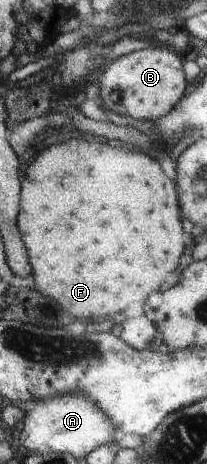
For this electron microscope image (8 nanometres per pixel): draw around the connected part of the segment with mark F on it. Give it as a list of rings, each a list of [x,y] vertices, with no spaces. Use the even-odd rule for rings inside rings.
[[[74,139],[70,143],[56,145],[52,149],[49,147],[48,151],[44,151],[40,155],[38,165],[34,165],[34,167],[36,167],[34,175],[26,175],[26,181],[23,183],[26,203],[22,203],[20,229],[22,229],[22,234],[28,233],[25,243],[29,247],[31,263],[36,271],[38,289],[42,291],[43,295],[48,295],[56,300],[66,312],[75,316],[77,320],[90,318],[100,320],[103,317],[108,319],[116,313],[125,312],[133,302],[148,303],[150,295],[163,287],[166,277],[181,268],[182,255],[186,253],[186,245],[190,242],[190,238],[188,241],[184,241],[186,229],[184,229],[184,221],[182,221],[182,209],[180,209],[176,185],[164,173],[162,165],[156,159],[152,159],[150,155],[140,153],[140,151],[133,152],[120,145],[114,146],[113,143],[112,145],[108,145],[108,143],[102,145],[102,143],[88,143],[88,141]]]

